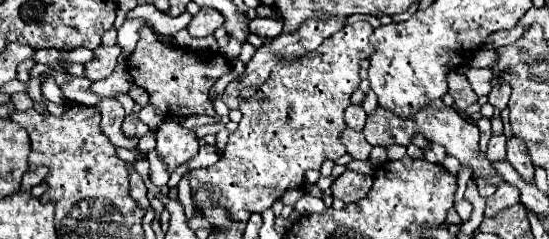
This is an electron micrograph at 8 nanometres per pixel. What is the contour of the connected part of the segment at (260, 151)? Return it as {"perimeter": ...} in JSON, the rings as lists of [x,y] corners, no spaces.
{"perimeter":[[[365,21],[345,25],[343,31],[327,37],[309,55],[303,55],[297,61],[281,59],[263,85],[243,89],[239,95],[239,111],[243,113],[243,119],[237,131],[229,135],[227,147],[223,149],[219,161],[207,169],[191,171],[191,195],[195,195],[205,185],[209,191],[221,189],[221,197],[215,201],[215,205],[223,207],[233,221],[247,221],[251,213],[263,213],[267,207],[271,207],[273,201],[277,201],[287,189],[301,187],[305,171],[321,169],[321,163],[325,159],[335,161],[341,155],[345,155],[345,147],[339,141],[339,135],[345,129],[343,113],[345,107],[349,107],[349,99],[361,81],[359,61],[369,59],[369,55],[373,53],[373,47],[369,43],[371,33],[373,27]]]}

